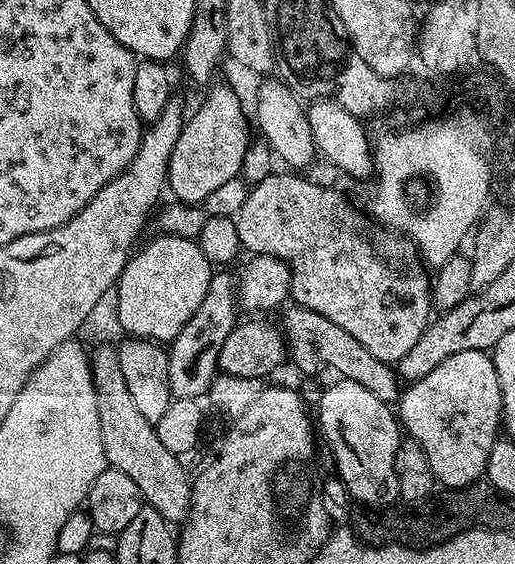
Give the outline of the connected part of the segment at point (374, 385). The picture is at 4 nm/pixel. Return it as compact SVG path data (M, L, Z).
M295 303L289 304L283 313L284 318L278 321L278 325L283 332L284 343L288 347L288 357L302 372L316 373L320 365L325 365L326 368L336 372L337 378L366 387L366 391L378 395L378 399L389 403L399 402L402 382L397 370L389 362L374 359L374 355L370 355L370 351L366 351L366 347L362 347L362 343L358 343L354 335L342 331L338 323L330 323L326 315L318 315L318 311L310 311Z

